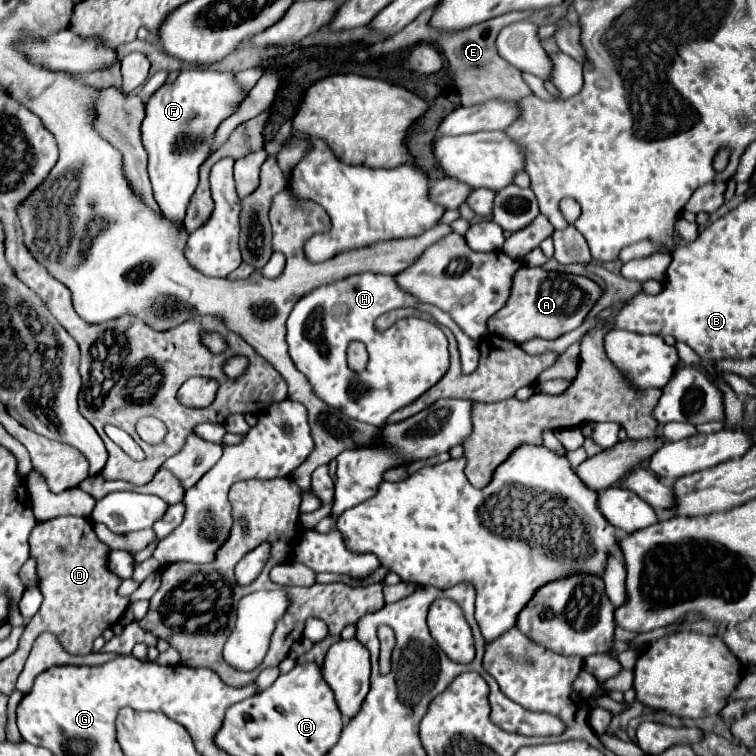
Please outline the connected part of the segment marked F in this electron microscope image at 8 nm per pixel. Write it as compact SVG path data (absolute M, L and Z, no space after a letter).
M182 70L172 84L158 88L146 104L142 140L148 150L148 176L164 216L182 230L186 206L198 184L198 168L210 154L216 126L236 112L246 94L234 82L234 74L216 70Z

